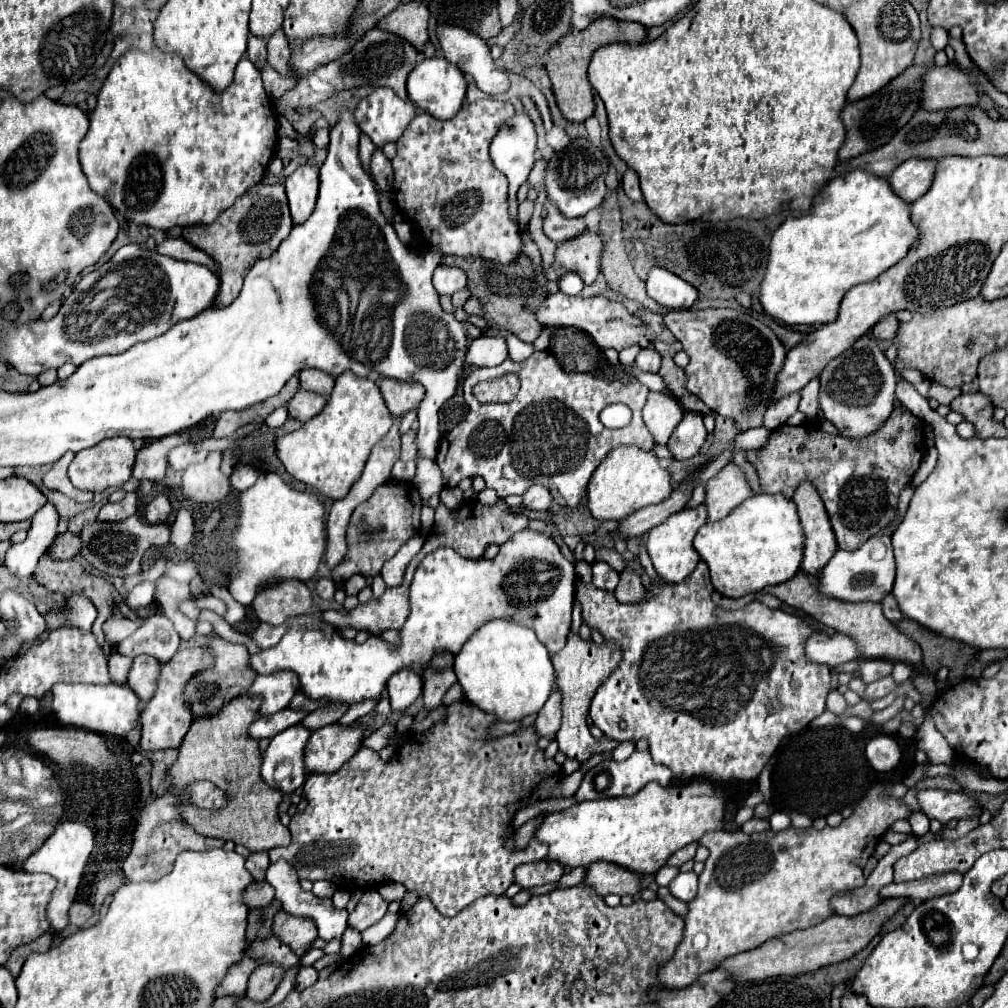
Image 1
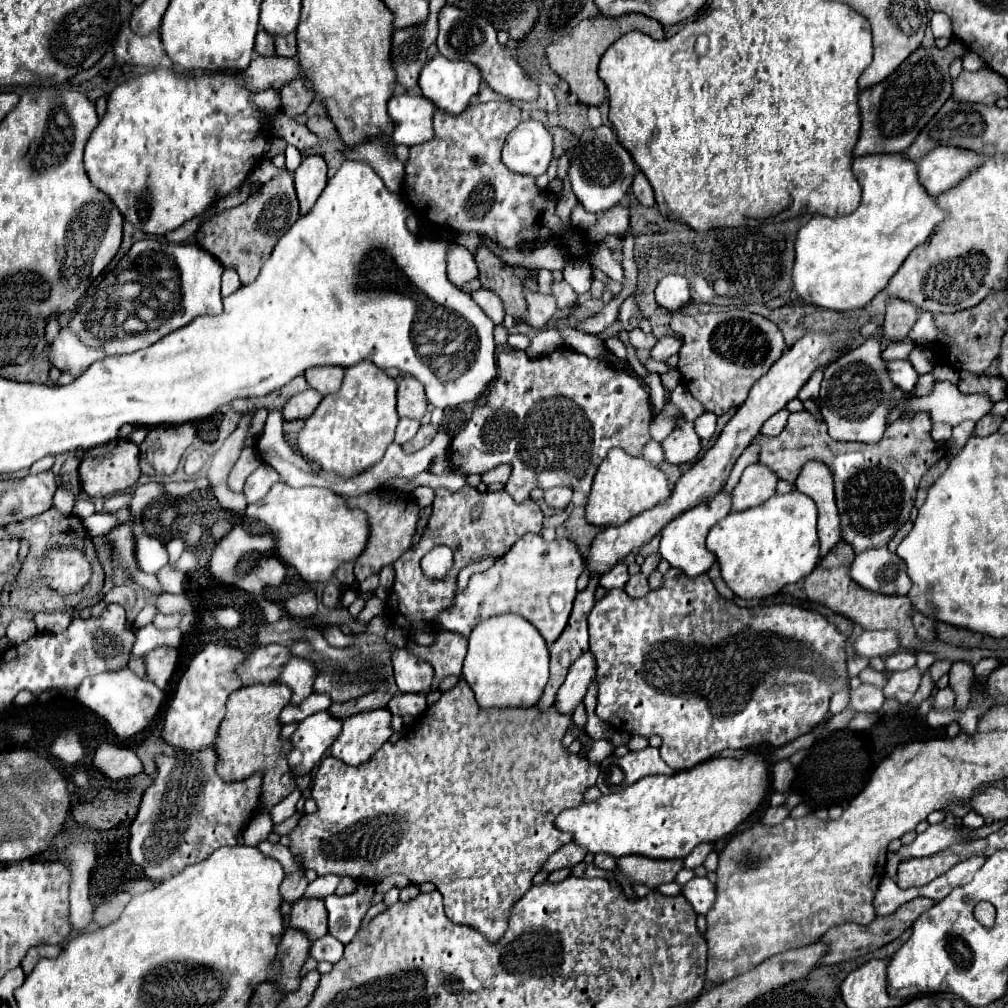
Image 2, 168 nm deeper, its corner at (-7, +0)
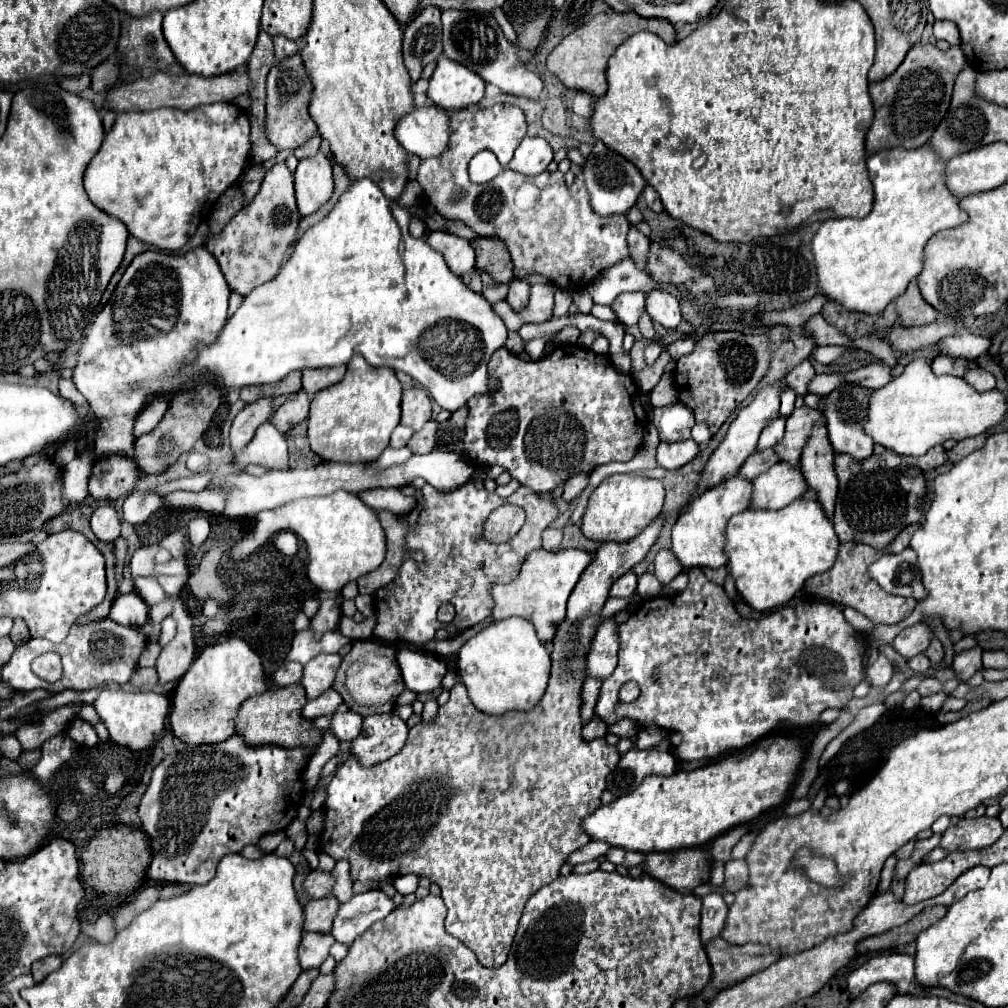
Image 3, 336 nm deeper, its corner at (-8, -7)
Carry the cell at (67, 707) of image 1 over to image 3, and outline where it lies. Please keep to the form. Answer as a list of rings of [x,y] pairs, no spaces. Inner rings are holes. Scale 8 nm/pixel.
[[[103,690],[101,696],[95,700],[95,710],[101,716],[101,722],[107,726],[111,740],[119,746],[131,750],[145,750],[159,742],[165,734],[165,718],[169,714],[169,698],[157,692],[109,692]]]

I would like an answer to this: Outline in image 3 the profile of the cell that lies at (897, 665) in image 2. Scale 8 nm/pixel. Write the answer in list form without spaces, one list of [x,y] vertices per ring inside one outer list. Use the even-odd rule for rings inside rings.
[[[917,654],[917,656],[909,658],[909,668],[913,672],[925,672],[925,670],[929,670],[929,666],[931,666],[931,662],[925,654]]]

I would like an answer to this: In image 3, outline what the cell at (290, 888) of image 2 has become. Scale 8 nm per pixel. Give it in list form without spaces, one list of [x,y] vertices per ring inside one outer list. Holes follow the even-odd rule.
[[[313,870],[307,880],[305,880],[305,892],[311,898],[323,898],[327,894],[331,894],[331,888],[335,884],[335,878],[331,876],[331,872],[321,872],[321,870]]]

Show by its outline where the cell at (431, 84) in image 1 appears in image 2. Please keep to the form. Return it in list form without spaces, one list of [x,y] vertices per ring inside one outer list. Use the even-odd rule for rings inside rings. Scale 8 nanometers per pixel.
[[[436,55],[424,65],[418,85],[422,95],[438,109],[460,115],[478,93],[480,71],[468,61],[450,61]]]

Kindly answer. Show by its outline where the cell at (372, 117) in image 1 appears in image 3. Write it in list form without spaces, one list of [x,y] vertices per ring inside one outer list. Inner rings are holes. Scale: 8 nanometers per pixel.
[[[437,106],[415,108],[409,116],[401,118],[401,122],[395,128],[395,138],[409,154],[417,154],[423,160],[441,156],[449,144],[449,118],[447,118],[445,110],[441,110]]]

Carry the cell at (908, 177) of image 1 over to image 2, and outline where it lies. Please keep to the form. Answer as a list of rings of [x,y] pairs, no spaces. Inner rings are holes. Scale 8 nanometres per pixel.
[[[940,147],[916,163],[918,181],[932,197],[938,197],[940,193],[948,191],[948,187],[964,179],[980,161],[984,161],[982,155],[968,153],[966,149]]]

